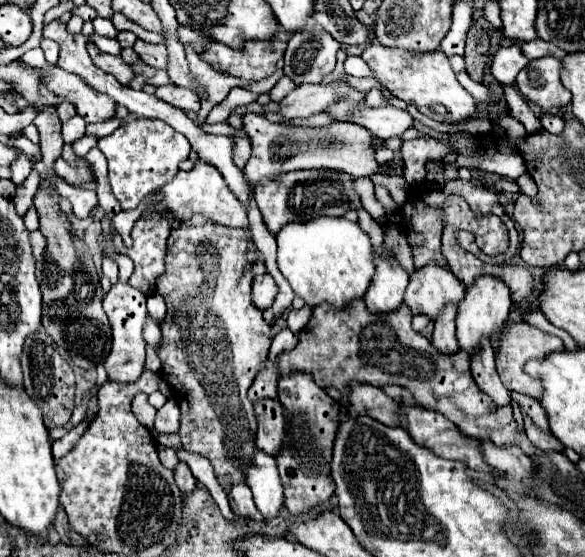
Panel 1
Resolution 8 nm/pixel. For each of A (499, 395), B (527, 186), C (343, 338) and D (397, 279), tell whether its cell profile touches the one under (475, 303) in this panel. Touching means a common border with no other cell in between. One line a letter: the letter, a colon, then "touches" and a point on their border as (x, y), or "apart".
A: touches (479, 350)
B: apart
C: touches (465, 352)
D: apart

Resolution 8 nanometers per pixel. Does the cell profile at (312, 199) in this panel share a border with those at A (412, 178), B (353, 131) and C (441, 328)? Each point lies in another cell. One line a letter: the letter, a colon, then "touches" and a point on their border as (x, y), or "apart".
A: apart
B: touches (303, 169)
C: apart

